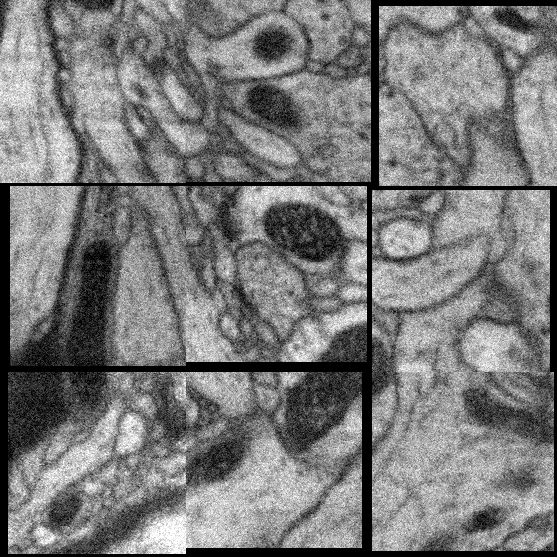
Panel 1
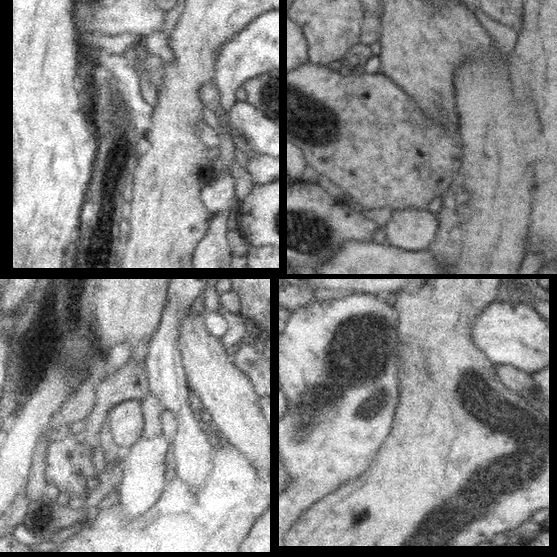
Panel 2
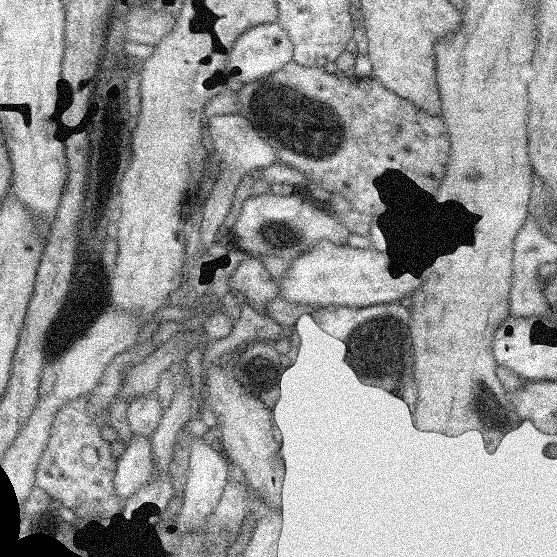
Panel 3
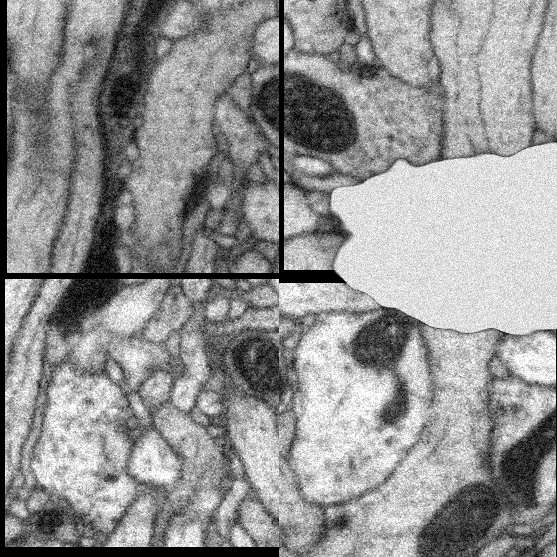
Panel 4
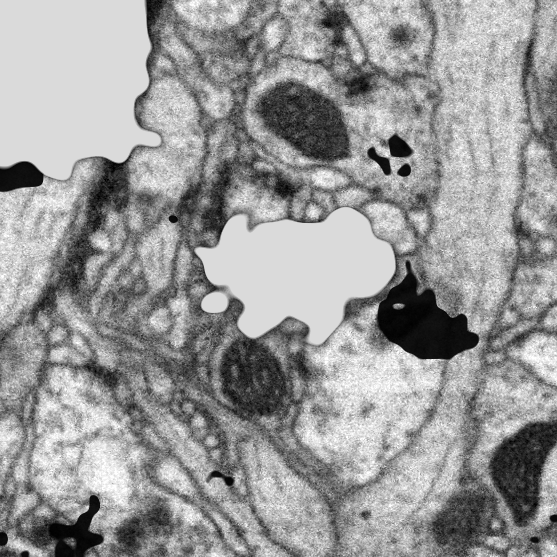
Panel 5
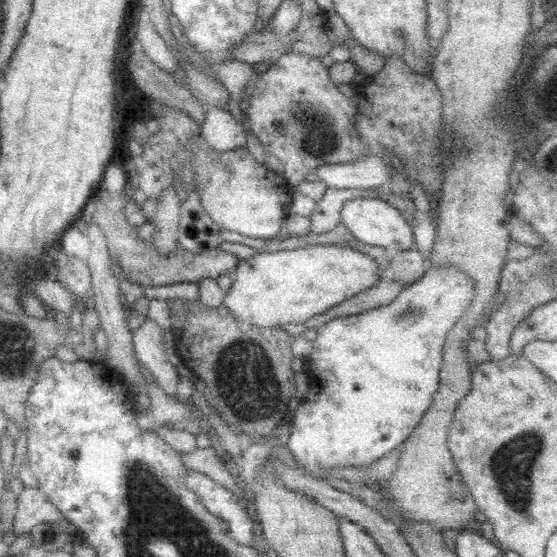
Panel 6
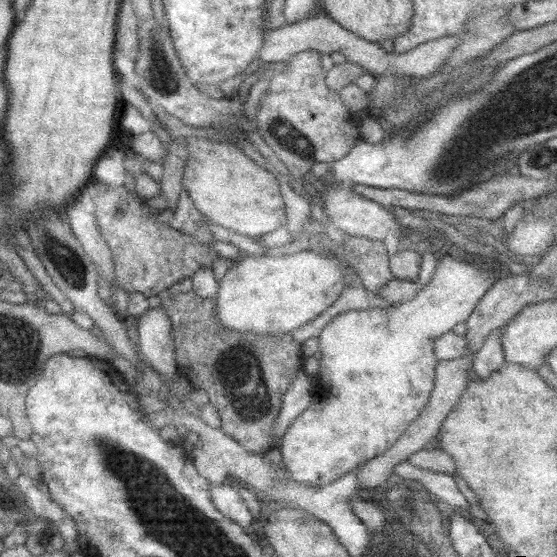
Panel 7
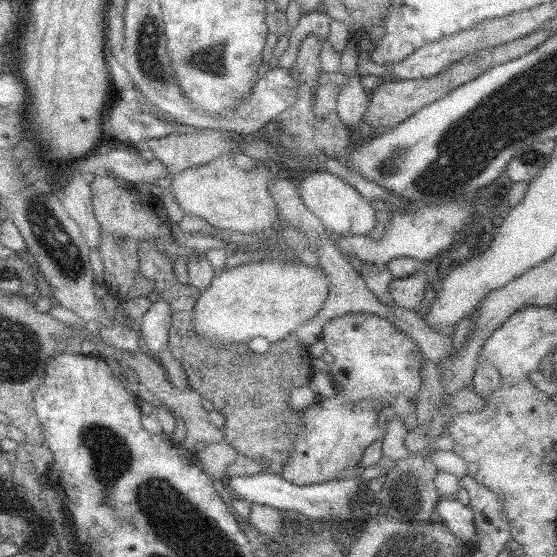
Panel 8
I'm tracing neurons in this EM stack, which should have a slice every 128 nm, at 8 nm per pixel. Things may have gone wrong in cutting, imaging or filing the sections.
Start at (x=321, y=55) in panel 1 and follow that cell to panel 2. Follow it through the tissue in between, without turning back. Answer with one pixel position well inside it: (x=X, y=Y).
(x=329, y=7)

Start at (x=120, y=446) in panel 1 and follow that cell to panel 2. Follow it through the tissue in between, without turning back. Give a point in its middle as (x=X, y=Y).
(x=127, y=421)

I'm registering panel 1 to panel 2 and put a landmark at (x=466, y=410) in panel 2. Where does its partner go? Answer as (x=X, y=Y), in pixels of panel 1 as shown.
(x=471, y=415)

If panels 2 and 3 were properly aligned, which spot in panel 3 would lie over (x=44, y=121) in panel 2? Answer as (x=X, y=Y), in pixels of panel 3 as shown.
(x=32, y=132)

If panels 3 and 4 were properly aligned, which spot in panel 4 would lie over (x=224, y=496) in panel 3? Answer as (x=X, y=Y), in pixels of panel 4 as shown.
(x=228, y=486)

